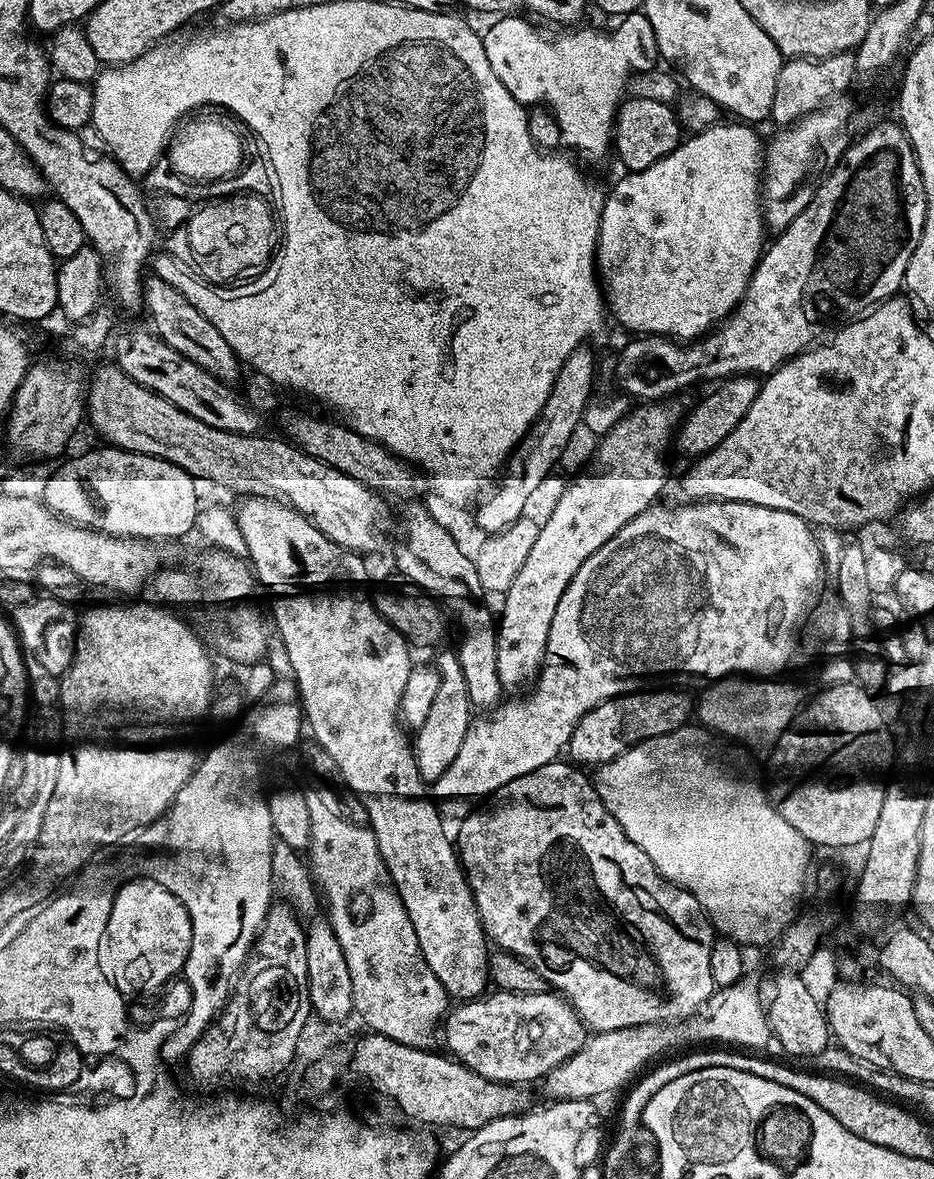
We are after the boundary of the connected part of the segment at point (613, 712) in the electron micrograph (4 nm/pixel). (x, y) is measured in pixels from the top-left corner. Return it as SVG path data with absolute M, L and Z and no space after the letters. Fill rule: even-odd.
M641 690L616 696L602 702L580 719L574 732L570 734L567 755L577 765L599 766L618 758L628 748L643 740L658 738L662 734L676 732L689 723L694 716L694 700L684 692L660 692L664 690Z

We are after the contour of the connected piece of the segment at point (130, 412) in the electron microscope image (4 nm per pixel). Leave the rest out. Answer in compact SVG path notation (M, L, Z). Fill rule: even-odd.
M115 362L104 364L95 373L91 373L86 397L86 420L96 427L101 441L107 442L113 448L125 448L127 452L152 455L154 458L165 459L166 462L177 464L182 470L196 478L197 481L209 480L212 484L221 484L232 492L244 492L245 497L271 496L294 510L298 510L330 542L350 549L351 552L369 554L380 552L388 544L388 535L394 528L394 512L388 509L388 504L381 493L373 488L367 488L358 478L350 478L350 474L342 474L342 470L334 470L334 466L326 466L326 462L318 462L318 458L310 458L301 448L287 439L275 440L265 434L243 436L226 430L218 430L214 426L206 426L206 422L198 422L186 410L178 410L174 402L154 394L146 386L134 382Z

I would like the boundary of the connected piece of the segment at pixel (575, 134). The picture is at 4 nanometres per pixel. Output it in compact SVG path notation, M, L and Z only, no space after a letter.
M643 11L631 12L623 17L616 28L616 33L611 36L608 32L595 32L592 28L581 27L572 30L569 36L560 40L560 48L555 48L534 25L531 19L520 14L504 14L488 29L483 29L482 39L486 58L490 58L490 67L494 74L510 90L510 94L519 104L525 106L547 106L549 109L560 108L568 104L568 108L560 108L554 112L554 119L560 126L560 135L565 145L577 148L584 156L592 160L600 160L614 144L614 125L616 111L620 108L626 96L626 89L634 74L648 72L657 67L658 53L656 50L656 35L650 22L644 17Z

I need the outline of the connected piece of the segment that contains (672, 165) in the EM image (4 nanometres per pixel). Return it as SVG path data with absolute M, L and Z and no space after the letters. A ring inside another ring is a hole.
M717 122L711 124L709 128L689 135L687 139L681 142L677 148L670 154L666 154L666 158L662 158L658 162L654 162L654 166L646 166L646 170L638 170L637 172L628 172L624 177L613 186L604 198L604 209L602 210L602 218L600 219L600 229L598 230L598 242L596 243L596 271L598 279L602 285L602 295L606 301L607 311L613 316L618 323L624 328L629 328L632 334L647 334L650 336L666 336L681 342L695 342L705 335L709 330L715 329L717 325L728 319L732 315L737 304L744 299L744 292L748 289L748 284L752 281L752 275L756 269L756 264L760 261L760 257L766 247L766 229L764 226L764 209L762 207L762 177L764 175L764 149L765 145L760 144L760 136L755 132L755 127L749 126L744 122L732 122L736 124L724 124L725 122Z

